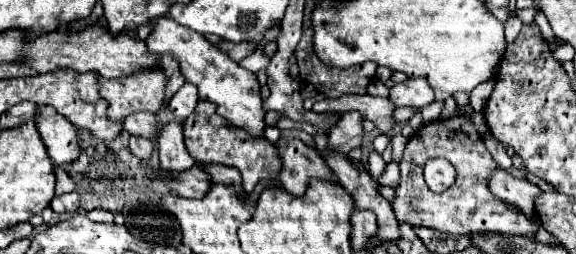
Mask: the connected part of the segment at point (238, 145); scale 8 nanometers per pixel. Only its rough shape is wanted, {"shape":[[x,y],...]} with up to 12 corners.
{"shape":[[198,101],[184,121],[188,153],[224,163],[252,193],[280,171],[276,147]]}

